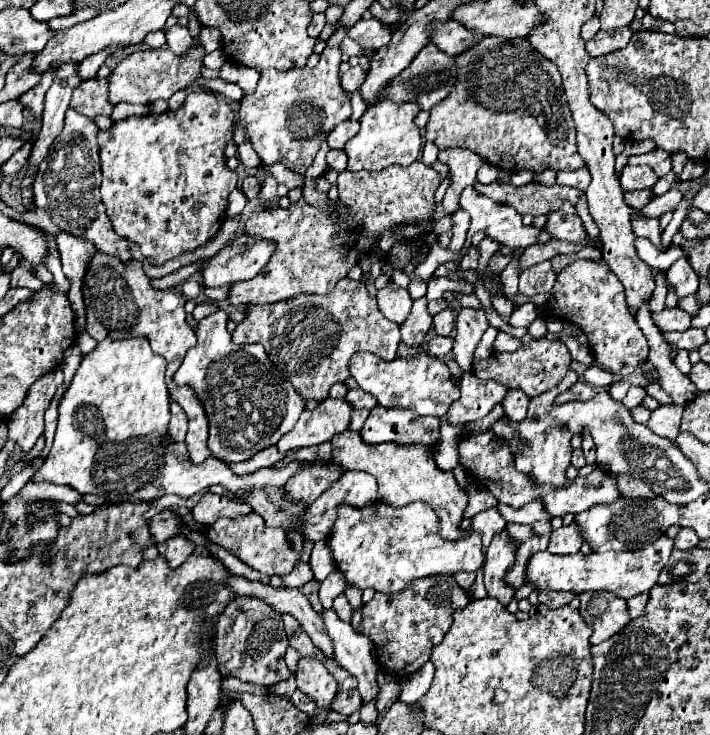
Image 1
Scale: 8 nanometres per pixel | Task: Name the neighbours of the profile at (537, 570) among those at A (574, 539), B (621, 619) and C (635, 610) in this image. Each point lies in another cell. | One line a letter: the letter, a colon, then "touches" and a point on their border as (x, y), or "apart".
A: touches (562, 554)
B: touches (603, 589)
C: touches (636, 595)

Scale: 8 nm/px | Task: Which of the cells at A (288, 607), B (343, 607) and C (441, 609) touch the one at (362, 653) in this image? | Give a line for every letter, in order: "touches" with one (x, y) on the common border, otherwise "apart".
A: touches (326, 633)
B: touches (339, 616)
C: touches (373, 645)

